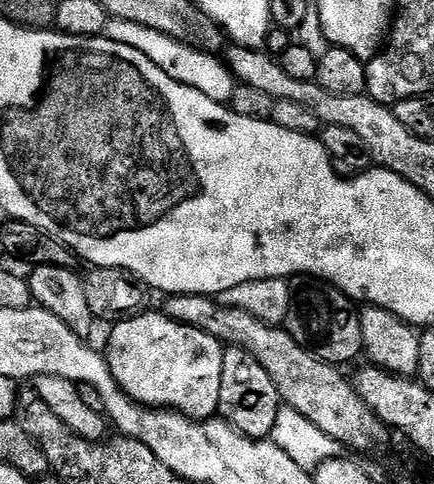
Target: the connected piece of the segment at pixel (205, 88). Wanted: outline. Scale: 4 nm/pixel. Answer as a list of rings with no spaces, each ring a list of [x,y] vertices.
[[[110,18],[105,27],[104,36],[111,42],[123,42],[123,46],[131,46],[139,50],[139,54],[147,54],[163,74],[175,78],[175,82],[183,82],[183,86],[191,86],[199,90],[199,94],[207,94],[217,104],[225,104],[233,96],[235,81],[233,73],[224,63],[221,64],[208,51],[184,44],[159,30],[151,30],[147,26],[139,26],[135,22]]]

